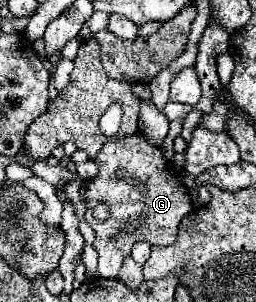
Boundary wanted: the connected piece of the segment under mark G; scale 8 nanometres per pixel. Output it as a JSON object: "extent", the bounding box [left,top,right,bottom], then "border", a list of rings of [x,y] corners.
{"extent":[84,133,192,279],"border":[[[140,133],[128,135],[122,141],[108,141],[98,153],[96,163],[100,165],[100,173],[86,183],[86,193],[84,193],[88,207],[86,221],[96,233],[94,249],[98,251],[98,269],[96,269],[98,277],[118,279],[122,261],[124,257],[130,255],[130,249],[134,243],[148,241],[150,245],[172,245],[176,241],[178,225],[192,211],[192,201],[180,177],[174,173],[174,169],[164,159],[162,151],[150,145]]]}

